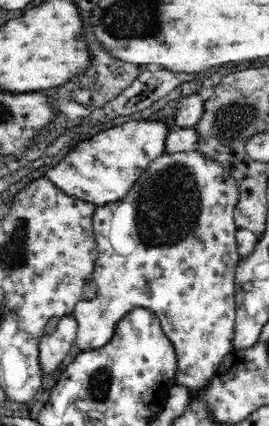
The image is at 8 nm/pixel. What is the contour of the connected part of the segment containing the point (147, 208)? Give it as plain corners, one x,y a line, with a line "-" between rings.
192,149
181,152
164,152
160,157
157,157
149,163
149,166
144,170
142,176
136,181
135,185
128,192
126,197
118,201
107,203
103,206
96,206
92,218
93,234
97,243
97,259
96,265
92,274
92,279
96,283
96,297
87,300
84,299
76,303
73,313
77,321
77,334
75,344
81,352
92,351
95,348
104,347
112,339
117,324
130,311
136,308
144,308
145,310
153,311
161,321
162,330
168,336
168,339
175,346
176,357
178,363
176,367
175,383
176,386
186,386
188,388
197,389
204,388
208,385
208,381
216,374
219,364
224,357
234,351
233,337
235,325
236,311
236,265
241,259
238,253
237,241
235,233
238,230
234,221
236,203
239,202
239,184
235,181
235,177
219,162
210,156
205,156
200,149

